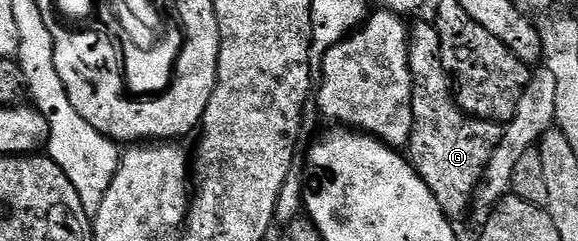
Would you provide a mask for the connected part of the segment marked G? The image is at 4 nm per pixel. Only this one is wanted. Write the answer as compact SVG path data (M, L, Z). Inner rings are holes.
M432 21L412 23L409 31L409 67L413 81L413 132L407 147L408 157L417 175L431 188L435 200L439 200L439 208L451 220L458 220L474 205L477 187L481 184L485 169L500 143L503 131L502 123L488 122L482 118L472 118L457 105L455 87L451 75L445 69L445 61L441 58L441 41L436 25Z

